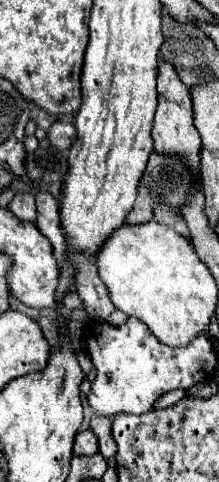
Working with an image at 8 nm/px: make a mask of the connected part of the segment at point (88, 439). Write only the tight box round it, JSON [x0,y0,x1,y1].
[73,430,99,456]

